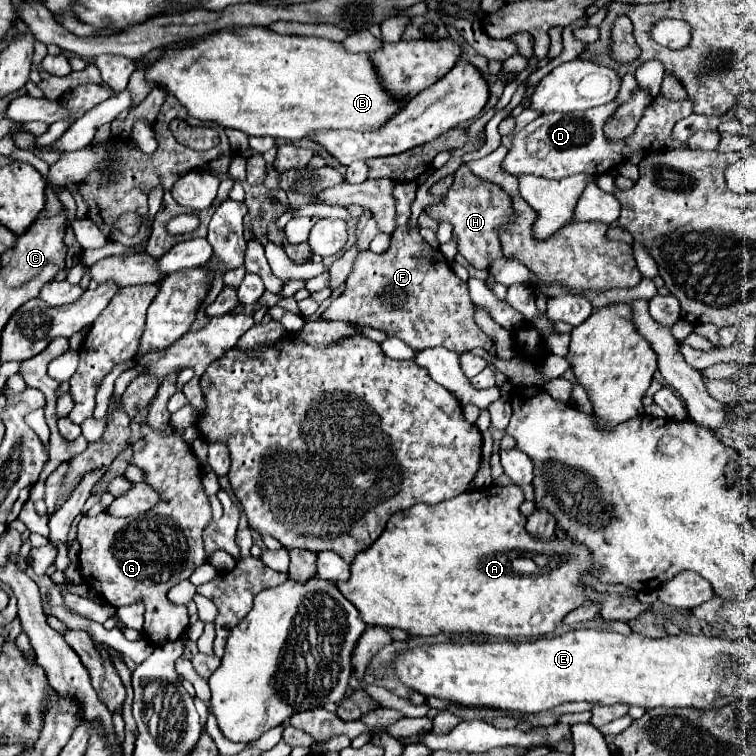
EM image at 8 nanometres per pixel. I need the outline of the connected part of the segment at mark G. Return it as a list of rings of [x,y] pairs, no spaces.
[[[143,426],[143,438],[147,440],[147,446],[143,452],[133,454],[133,464],[137,464],[145,476],[147,484],[151,484],[163,498],[153,510],[137,516],[125,516],[125,518],[113,518],[109,512],[101,512],[97,516],[83,516],[79,520],[79,532],[77,538],[81,542],[79,562],[83,580],[87,586],[91,586],[103,600],[107,600],[111,606],[129,606],[137,600],[145,602],[145,624],[143,630],[149,634],[151,642],[165,642],[167,638],[179,638],[185,634],[187,622],[189,622],[189,610],[183,604],[173,604],[167,598],[167,592],[179,584],[181,580],[189,578],[193,570],[207,560],[205,546],[203,546],[203,530],[211,522],[211,504],[209,496],[203,488],[203,468],[199,460],[195,458],[189,444],[181,438],[183,430],[175,430],[169,426],[167,434],[157,434],[149,426]]]

